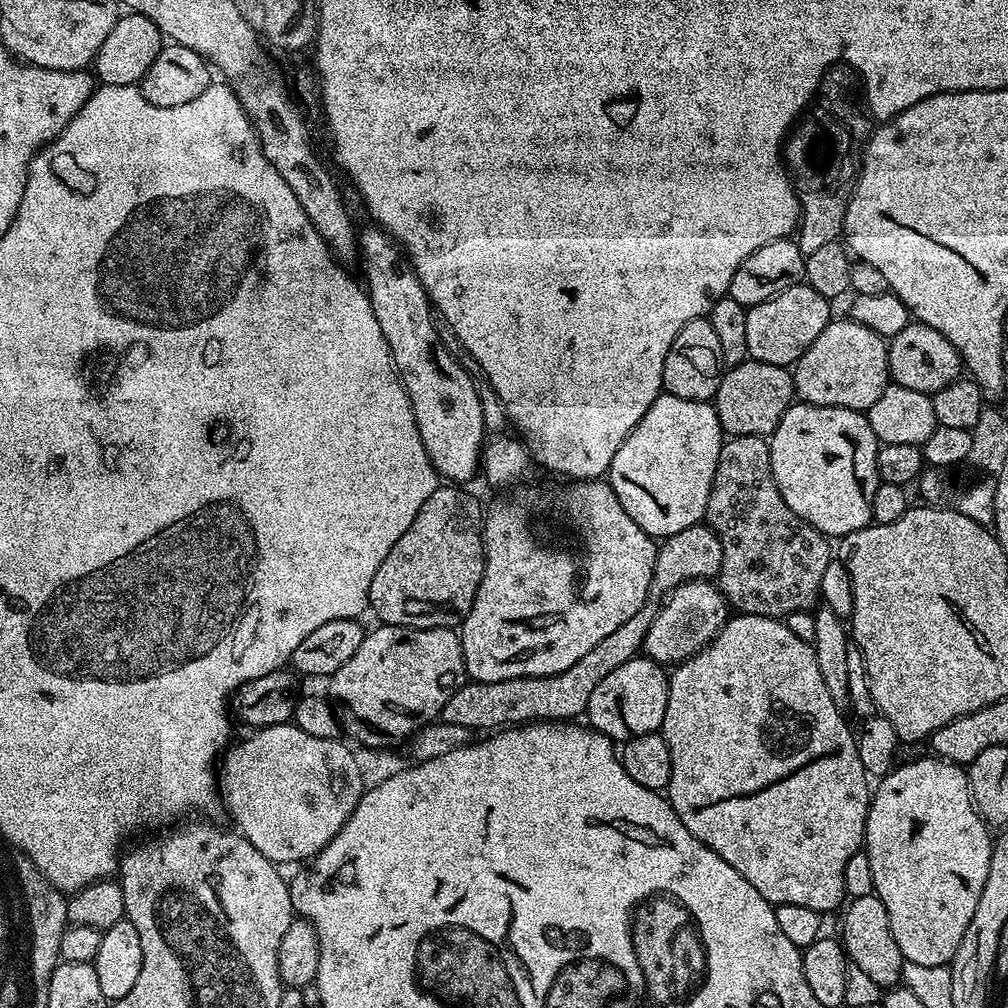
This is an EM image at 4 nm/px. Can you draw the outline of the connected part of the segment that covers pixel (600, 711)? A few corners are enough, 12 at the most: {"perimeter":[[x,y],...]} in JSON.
{"perimeter":[[643,654],[606,674],[587,723],[627,742],[659,733],[669,673]]}

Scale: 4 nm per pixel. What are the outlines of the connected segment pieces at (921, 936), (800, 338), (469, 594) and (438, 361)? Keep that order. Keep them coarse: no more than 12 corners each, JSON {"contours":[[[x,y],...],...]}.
{"contours":[[[961,765],[893,767],[863,851],[905,961],[951,965],[994,843]],[[806,282],[746,314],[746,350],[795,365],[832,323]],[[437,486],[368,591],[380,624],[456,628],[486,512]],[[379,226],[363,283],[437,477],[468,482],[486,433],[477,381]]]}

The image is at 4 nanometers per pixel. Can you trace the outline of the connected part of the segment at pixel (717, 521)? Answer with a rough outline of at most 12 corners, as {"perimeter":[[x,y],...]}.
{"perimeter":[[765,437],[725,439],[704,514],[737,613],[821,603],[829,537]]}

